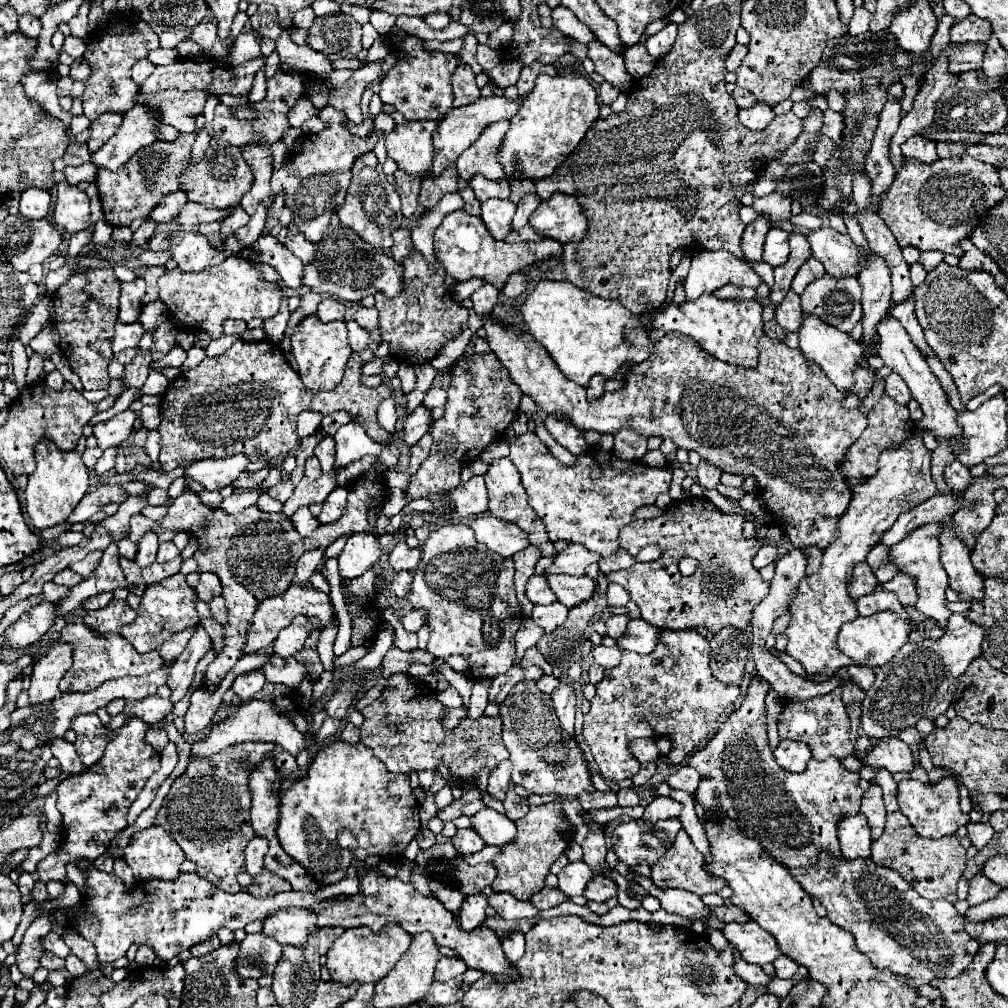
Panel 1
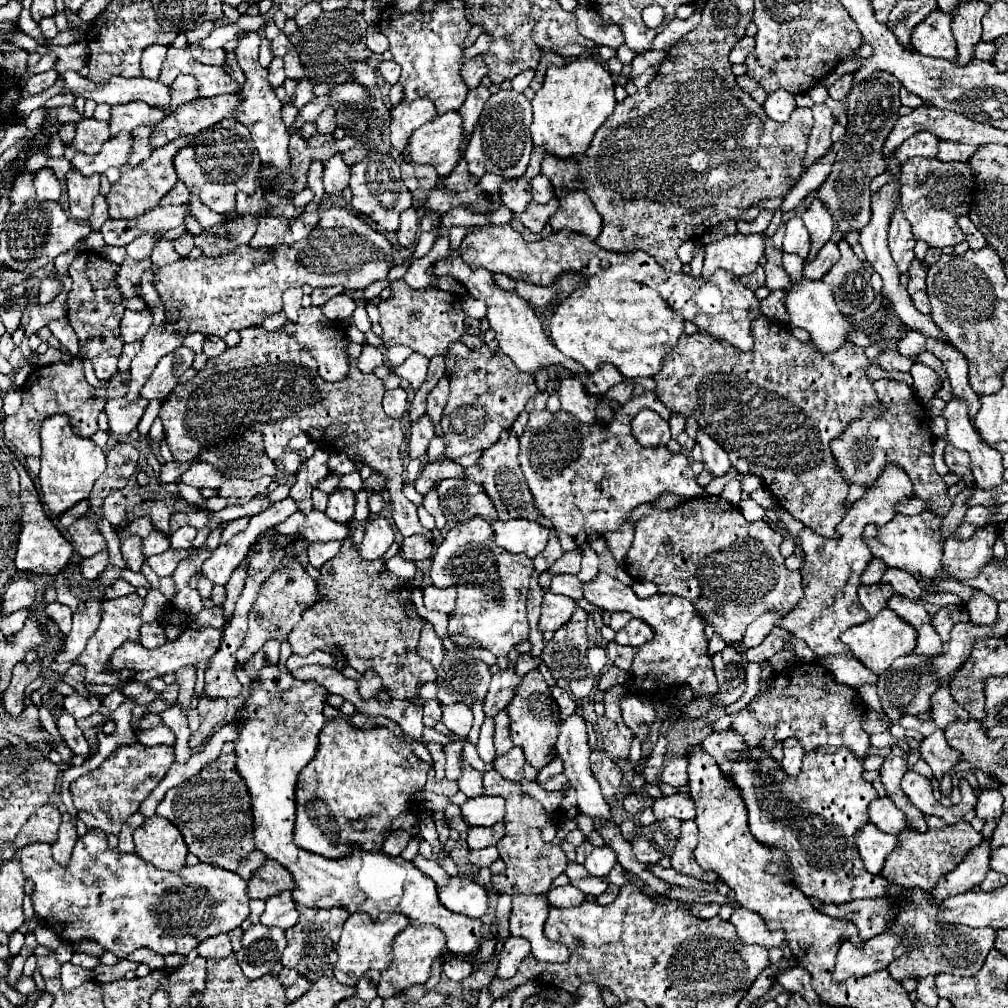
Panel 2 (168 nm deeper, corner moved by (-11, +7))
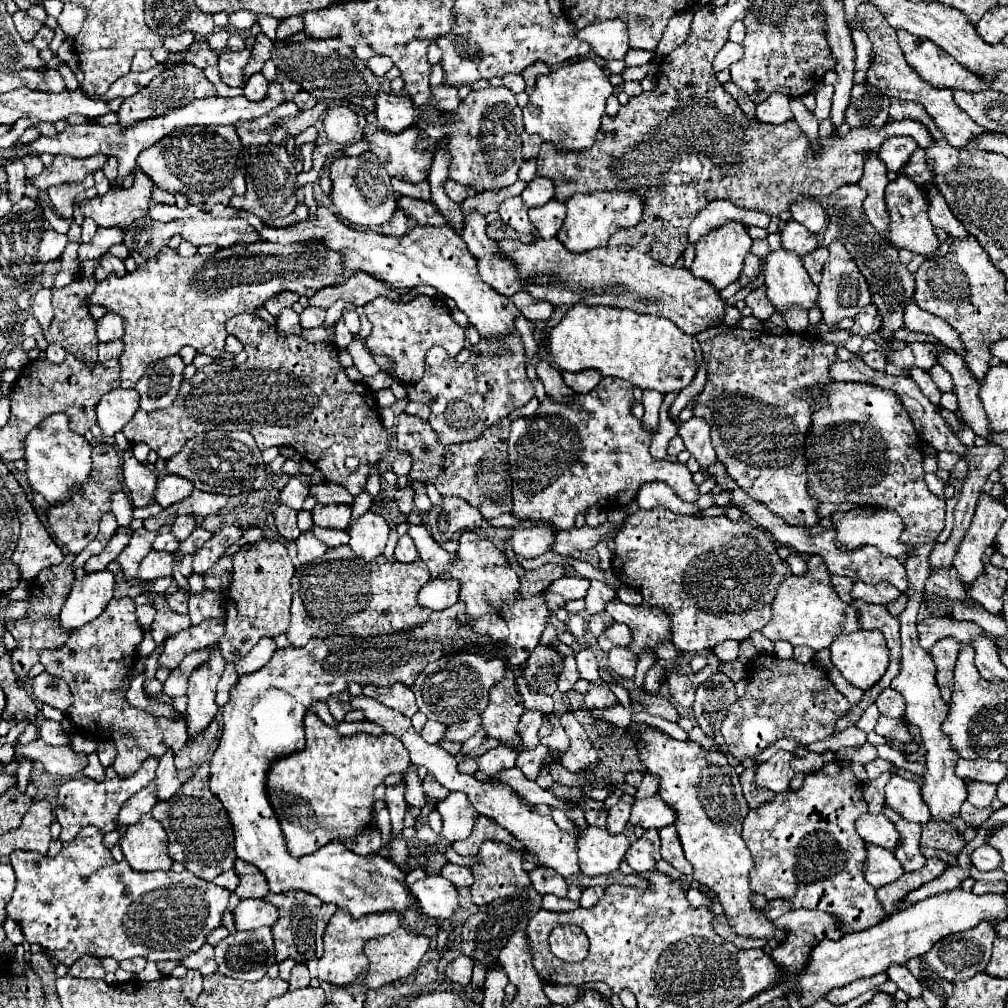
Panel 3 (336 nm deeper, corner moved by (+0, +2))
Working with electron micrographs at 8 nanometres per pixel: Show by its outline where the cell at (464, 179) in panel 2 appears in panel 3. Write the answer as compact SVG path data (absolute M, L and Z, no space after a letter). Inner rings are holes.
M447 180L447 182L445 182L445 192L447 192L447 196L449 196L451 200L455 200L455 202L461 202L465 196L469 196L469 194L467 194L467 188L465 188L463 184L457 184L455 180Z

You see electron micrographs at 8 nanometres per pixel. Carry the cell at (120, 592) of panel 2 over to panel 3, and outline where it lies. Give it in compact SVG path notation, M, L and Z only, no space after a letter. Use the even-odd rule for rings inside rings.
M111 562L111 564L107 566L107 570L111 570L113 576L115 576L113 598L125 598L125 596L135 598L135 596L139 596L139 594L145 592L141 586L131 586L131 584L127 584L127 578L123 576L123 570L117 566L117 562Z

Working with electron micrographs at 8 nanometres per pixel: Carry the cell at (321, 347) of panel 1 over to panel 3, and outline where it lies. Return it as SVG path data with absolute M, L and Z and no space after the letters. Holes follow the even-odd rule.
M285 308L279 318L275 328L279 330L281 336L291 336L291 334L301 334L301 324L299 324L299 314L295 314L291 308Z

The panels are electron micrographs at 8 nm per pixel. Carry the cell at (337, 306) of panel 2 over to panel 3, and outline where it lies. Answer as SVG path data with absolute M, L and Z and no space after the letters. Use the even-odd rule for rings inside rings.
M313 306L305 308L303 314L301 314L301 326L303 326L305 330L307 330L307 328L323 326L323 322L325 322L325 314L327 314L327 310L323 310L323 308L313 308Z

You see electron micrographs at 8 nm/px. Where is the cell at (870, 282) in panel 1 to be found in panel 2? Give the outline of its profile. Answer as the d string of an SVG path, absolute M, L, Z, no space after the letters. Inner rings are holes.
M900 199L896 201L896 209L890 219L890 229L888 229L888 247L892 251L892 259L896 261L900 273L908 271L912 259L914 259L914 237L912 229L900 209Z

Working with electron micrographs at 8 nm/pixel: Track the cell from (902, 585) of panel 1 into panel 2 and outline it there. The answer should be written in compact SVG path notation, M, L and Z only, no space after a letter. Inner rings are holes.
M890 567L890 569L884 573L882 583L890 583L892 589L894 589L898 595L902 595L902 597L906 597L906 599L910 599L910 601L920 601L922 589L920 589L918 581L916 581L914 577L908 577L908 573L904 573L902 569L892 569L892 567Z

